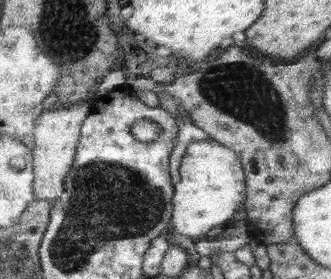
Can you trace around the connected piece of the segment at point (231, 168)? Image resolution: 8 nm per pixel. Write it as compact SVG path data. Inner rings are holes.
M209 137L191 141L183 155L179 174L181 180L175 184L171 224L175 233L192 238L206 236L217 226L225 229L235 225L235 214L248 198L248 178L243 163L232 148Z

